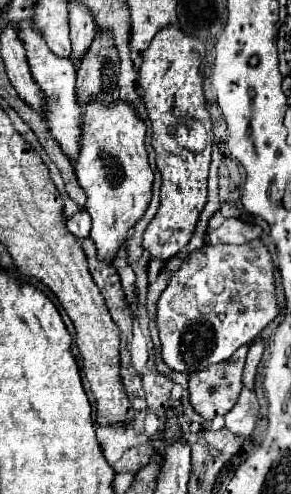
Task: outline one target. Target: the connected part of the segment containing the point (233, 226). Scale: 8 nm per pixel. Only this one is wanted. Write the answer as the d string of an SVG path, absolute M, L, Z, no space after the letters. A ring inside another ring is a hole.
M227 218L209 234L211 244L245 244L261 236L261 228L239 218Z

